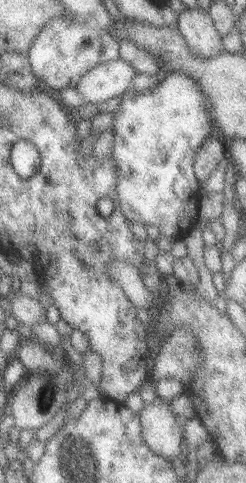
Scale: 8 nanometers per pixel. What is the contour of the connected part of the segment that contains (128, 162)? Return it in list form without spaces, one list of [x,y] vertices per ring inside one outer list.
[[[180,72],[163,73],[159,84],[155,85],[151,90],[147,92],[135,92],[133,89],[128,88],[125,92],[120,94],[119,106],[112,112],[112,119],[110,124],[110,133],[113,140],[111,144],[111,161],[115,165],[115,175],[117,175],[117,182],[115,182],[115,197],[117,197],[117,205],[119,205],[119,211],[123,214],[123,217],[127,222],[133,225],[138,224],[147,226],[155,226],[159,235],[163,235],[169,239],[169,241],[178,241],[187,235],[187,232],[192,227],[192,224],[197,221],[197,207],[200,184],[195,179],[193,173],[193,157],[195,156],[195,150],[199,149],[199,146],[205,142],[205,139],[209,136],[214,136],[214,130],[212,124],[210,124],[210,114],[208,113],[206,102],[198,83],[193,78],[189,78],[186,74]]]

